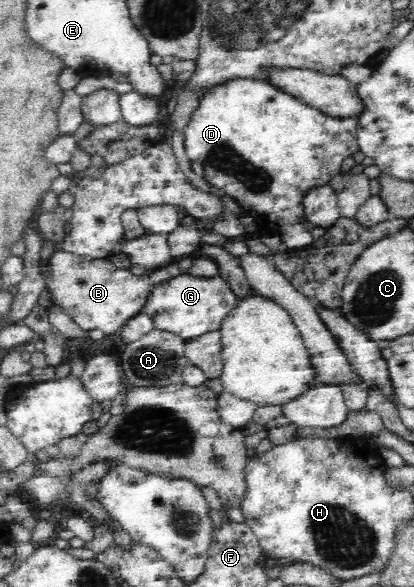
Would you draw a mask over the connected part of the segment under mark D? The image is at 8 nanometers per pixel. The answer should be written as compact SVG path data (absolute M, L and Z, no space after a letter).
M235 78L205 89L183 128L184 150L191 161L197 160L203 165L202 178L237 201L247 217L277 229L303 220L305 195L324 187L333 176L342 173L343 161L347 157L359 157L356 132L361 113L357 112L357 116L329 116L263 79Z

